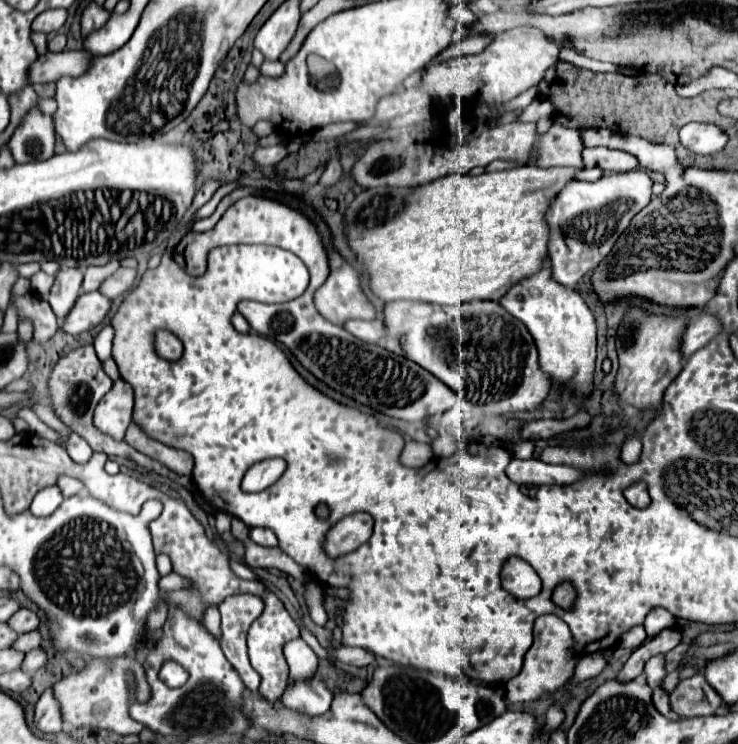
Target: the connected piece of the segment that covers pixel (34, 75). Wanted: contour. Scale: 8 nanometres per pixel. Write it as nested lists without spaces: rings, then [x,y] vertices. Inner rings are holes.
[[[86,50],[76,52],[46,52],[36,62],[32,62],[32,68],[28,68],[28,80],[30,84],[46,84],[56,82],[62,76],[80,76],[88,70],[90,54]]]

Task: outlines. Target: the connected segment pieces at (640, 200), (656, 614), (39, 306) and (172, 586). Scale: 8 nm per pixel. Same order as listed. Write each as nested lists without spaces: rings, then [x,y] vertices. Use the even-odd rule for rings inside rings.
[[[644,170],[624,174],[604,174],[596,182],[568,182],[546,210],[546,224],[550,230],[548,254],[552,258],[554,278],[564,286],[576,286],[580,278],[592,272],[602,262],[618,236],[628,228],[636,212],[640,212],[652,198],[652,180]]]
[[[654,608],[644,620],[644,630],[646,630],[648,638],[652,638],[652,636],[656,636],[660,630],[668,628],[672,622],[674,622],[674,618],[672,618],[672,614],[670,614],[668,610],[664,610],[664,608]]]
[[[28,292],[26,296],[12,298],[12,304],[16,306],[18,320],[30,320],[34,326],[32,340],[38,344],[44,344],[50,340],[58,330],[58,320],[52,316],[52,308],[48,306],[48,300],[42,298],[38,292]]]
[[[168,574],[168,576],[162,576],[160,578],[160,590],[162,592],[168,592],[168,590],[178,590],[180,586],[184,586],[184,580],[178,576],[178,574]]]

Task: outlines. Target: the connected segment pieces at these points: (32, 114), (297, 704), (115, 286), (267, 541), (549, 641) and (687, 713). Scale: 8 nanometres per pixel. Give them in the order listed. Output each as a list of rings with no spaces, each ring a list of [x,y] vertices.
[[[38,104],[32,106],[20,120],[12,138],[8,140],[8,150],[16,164],[48,160],[54,156],[56,132],[52,126],[52,116],[40,114]]]
[[[312,678],[308,682],[288,686],[280,700],[290,710],[296,710],[296,714],[308,714],[308,718],[314,718],[328,712],[332,704],[332,692],[322,680]]]
[[[118,268],[112,276],[108,276],[100,284],[98,292],[108,296],[108,298],[116,298],[116,296],[124,294],[134,284],[134,278],[136,278],[136,270],[132,270],[132,268]]]
[[[252,528],[252,530],[250,530],[250,538],[252,538],[256,544],[260,544],[260,546],[268,546],[268,548],[276,548],[276,546],[278,546],[276,536],[274,536],[270,530],[266,530],[266,528]]]
[[[540,616],[534,624],[534,644],[526,654],[524,660],[524,668],[522,672],[512,678],[506,684],[506,694],[508,694],[508,702],[510,704],[520,704],[520,702],[532,702],[540,700],[544,694],[550,694],[554,690],[558,690],[574,672],[574,666],[578,661],[578,656],[572,654],[572,634],[568,630],[568,624],[564,624],[564,620],[560,620],[558,616]]]
[[[698,674],[680,680],[676,690],[670,694],[670,706],[682,718],[714,716],[720,710],[720,696],[706,678]]]

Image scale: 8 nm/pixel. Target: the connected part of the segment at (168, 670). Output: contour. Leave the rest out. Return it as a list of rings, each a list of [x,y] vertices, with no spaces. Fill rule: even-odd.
[[[166,662],[166,666],[162,666],[160,670],[160,680],[164,680],[170,688],[180,688],[182,684],[186,684],[188,672],[182,670],[182,666],[176,662]]]

